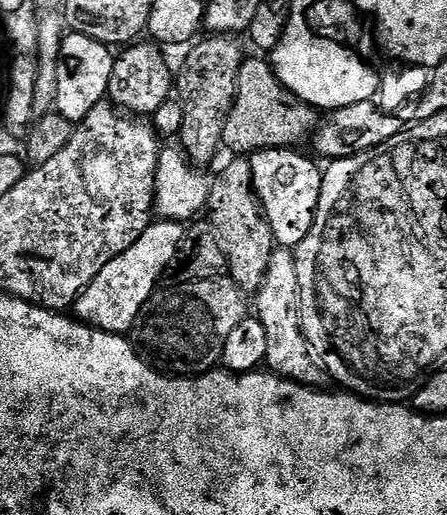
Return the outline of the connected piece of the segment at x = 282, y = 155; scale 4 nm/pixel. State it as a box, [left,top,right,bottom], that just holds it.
[249,147,324,249]

